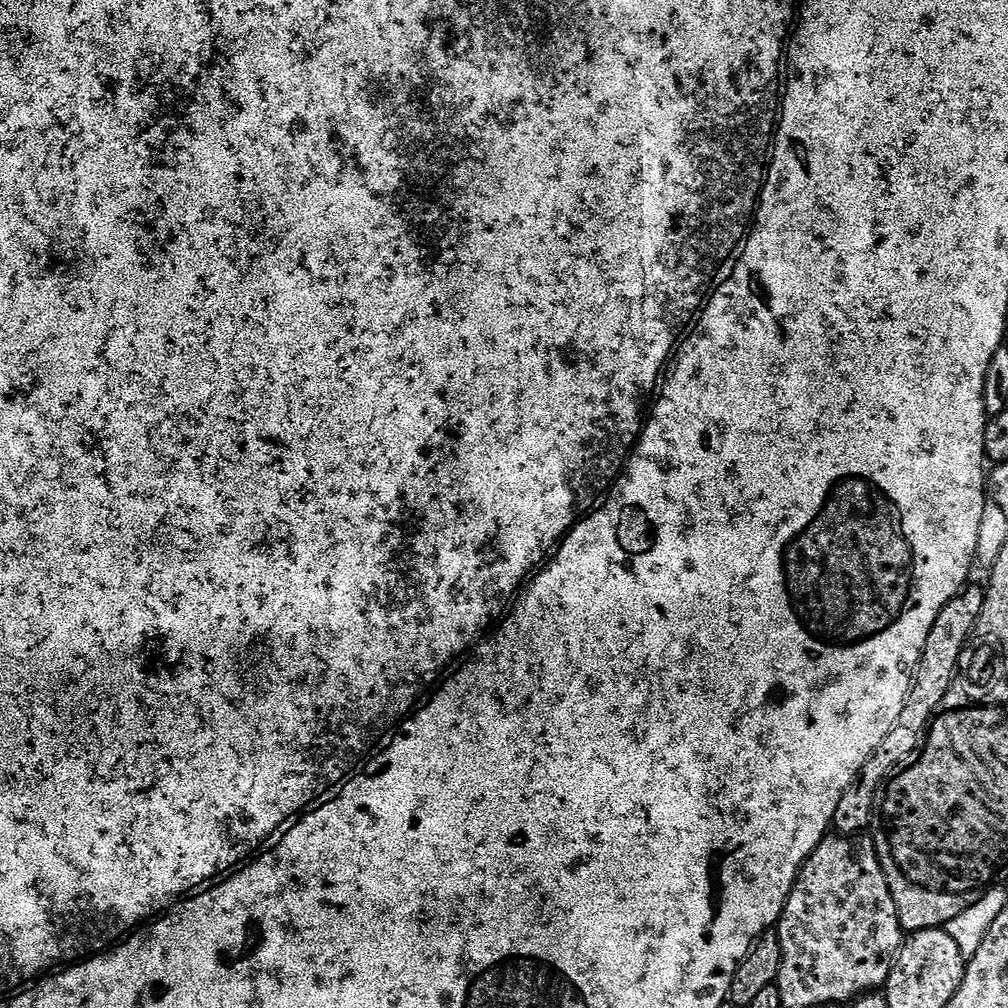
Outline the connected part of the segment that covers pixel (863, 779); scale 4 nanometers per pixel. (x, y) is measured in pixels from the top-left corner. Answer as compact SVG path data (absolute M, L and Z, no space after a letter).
M965 587L963 592L948 603L934 618L934 626L930 626L930 638L926 638L926 646L920 655L920 661L912 681L912 693L902 706L902 714L898 714L898 722L886 738L882 738L882 746L862 766L862 770L854 778L854 782L842 794L842 802L838 802L838 810L834 810L832 828L839 835L854 836L864 834L871 829L872 817L876 815L876 801L883 789L884 781L896 771L899 764L910 758L910 754L920 751L924 737L928 735L928 725L936 716L938 706L942 706L942 698L950 694L950 686L962 663L962 657L971 641L976 623L982 614L985 589Z

